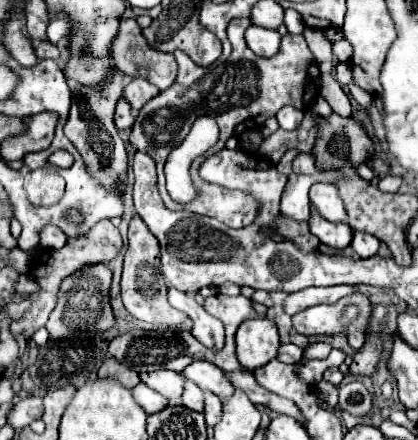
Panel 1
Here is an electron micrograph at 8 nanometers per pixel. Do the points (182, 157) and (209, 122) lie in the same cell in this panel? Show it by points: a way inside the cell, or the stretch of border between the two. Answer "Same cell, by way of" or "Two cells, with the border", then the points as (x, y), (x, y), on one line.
Same cell, by way of (195, 140)

